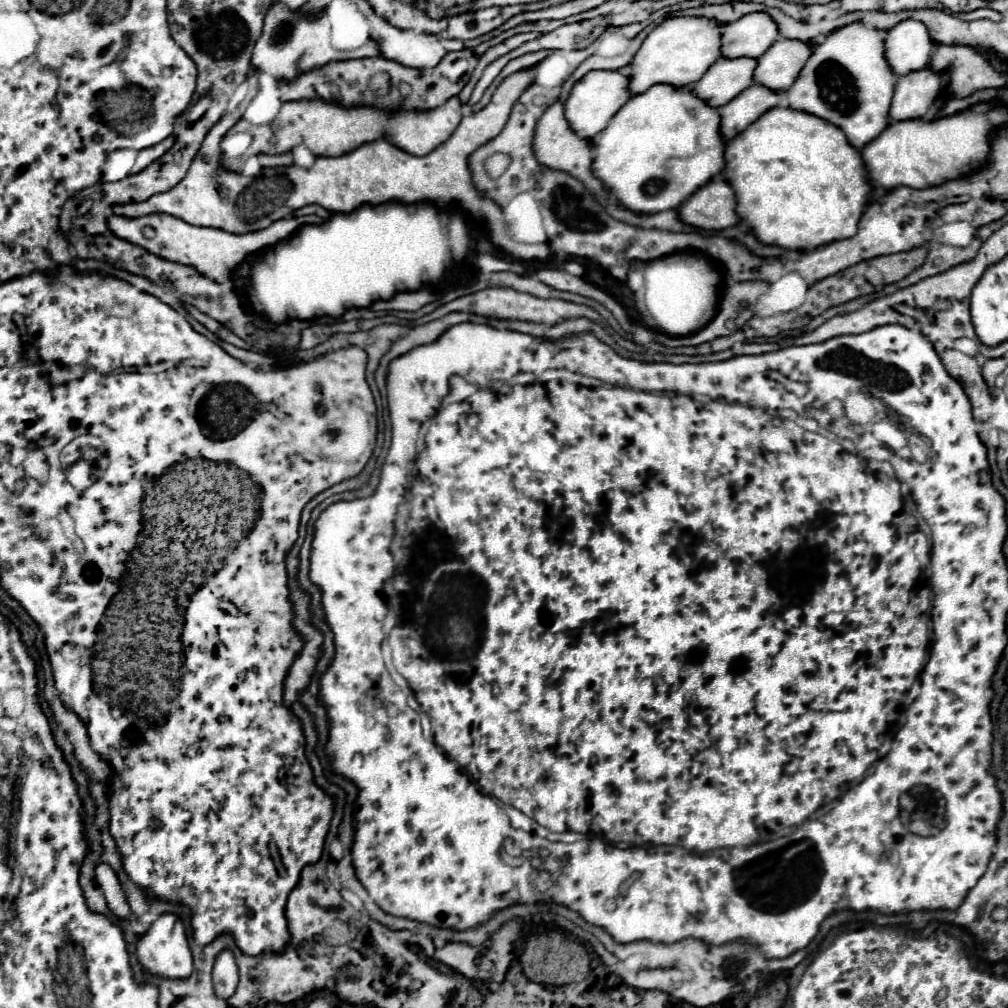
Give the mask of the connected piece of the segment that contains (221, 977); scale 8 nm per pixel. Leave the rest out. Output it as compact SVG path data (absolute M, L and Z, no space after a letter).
M224 950L214 964L214 992L218 998L230 998L236 992L238 984L238 966L234 962L234 956L230 950Z

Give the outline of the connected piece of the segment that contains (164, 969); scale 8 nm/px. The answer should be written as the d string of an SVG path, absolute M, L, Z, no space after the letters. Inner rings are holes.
M162 914L144 934L136 940L136 956L142 968L160 978L188 978L192 974L192 952L186 942L184 924L176 914Z

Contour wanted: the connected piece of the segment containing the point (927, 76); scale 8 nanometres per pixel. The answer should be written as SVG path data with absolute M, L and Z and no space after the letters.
M924 68L900 76L890 104L890 120L922 118L940 94L940 74Z

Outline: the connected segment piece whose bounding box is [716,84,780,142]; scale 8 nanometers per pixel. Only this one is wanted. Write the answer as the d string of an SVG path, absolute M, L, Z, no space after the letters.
M752 84L748 90L738 94L732 102L716 108L720 116L720 136L724 142L732 140L736 134L746 130L756 118L760 118L764 112L774 108L780 100L780 94Z

